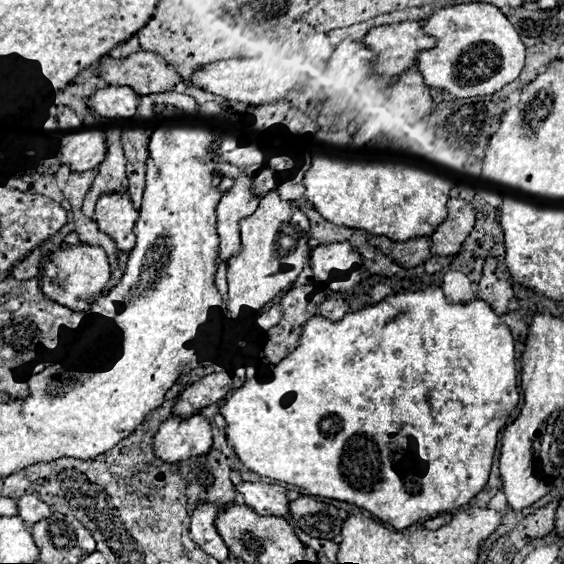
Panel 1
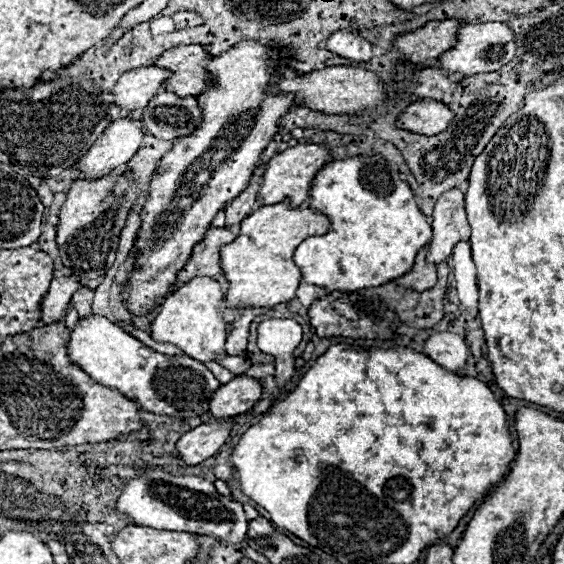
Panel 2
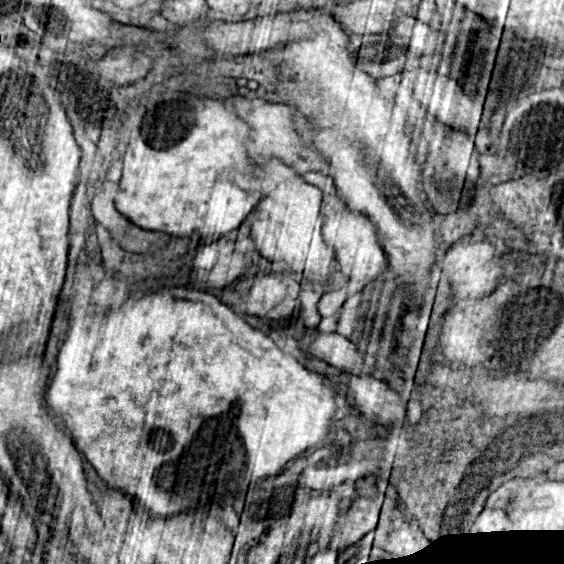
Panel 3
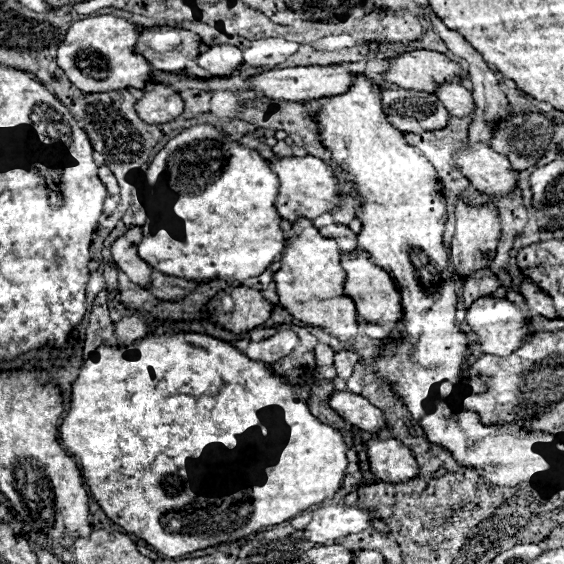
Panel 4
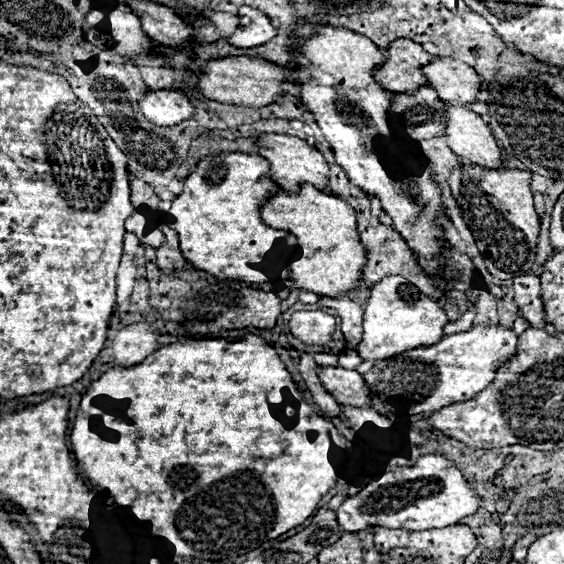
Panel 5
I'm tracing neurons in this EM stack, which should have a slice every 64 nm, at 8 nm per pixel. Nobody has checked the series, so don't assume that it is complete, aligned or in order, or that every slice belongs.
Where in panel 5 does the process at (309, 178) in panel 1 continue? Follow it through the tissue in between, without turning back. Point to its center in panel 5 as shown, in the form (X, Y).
(217, 218)

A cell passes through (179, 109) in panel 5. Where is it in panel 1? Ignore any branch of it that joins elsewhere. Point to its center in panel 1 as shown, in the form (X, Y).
(409, 93)

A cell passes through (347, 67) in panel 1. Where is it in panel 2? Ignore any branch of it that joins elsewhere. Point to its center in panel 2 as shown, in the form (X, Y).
(346, 43)

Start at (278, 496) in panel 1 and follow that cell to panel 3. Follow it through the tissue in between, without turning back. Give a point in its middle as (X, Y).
(327, 468)

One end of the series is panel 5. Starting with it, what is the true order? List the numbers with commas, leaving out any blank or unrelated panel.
5, 2, 3, 4, 1

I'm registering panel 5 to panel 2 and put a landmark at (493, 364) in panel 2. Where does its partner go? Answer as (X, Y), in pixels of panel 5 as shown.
(97, 348)

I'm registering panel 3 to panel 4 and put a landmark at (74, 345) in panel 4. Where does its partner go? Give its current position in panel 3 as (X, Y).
(58, 305)

